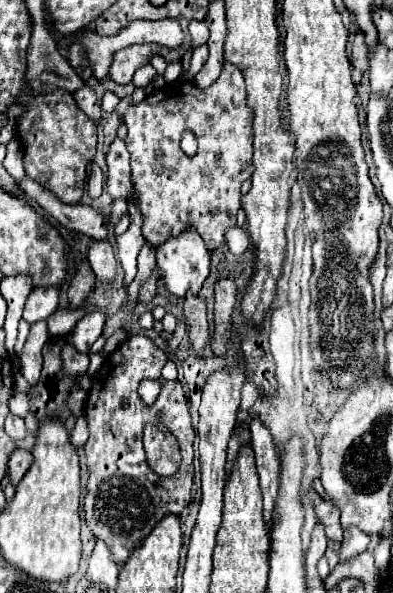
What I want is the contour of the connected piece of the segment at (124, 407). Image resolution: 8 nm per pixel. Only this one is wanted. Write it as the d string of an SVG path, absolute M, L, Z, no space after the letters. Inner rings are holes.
M133 335L118 345L104 361L100 371L92 377L88 391L84 415L90 427L90 437L84 445L88 483L84 495L86 525L96 539L102 539L110 547L110 557L114 563L122 565L138 547L138 543L150 535L154 523L164 519L168 513L180 515L190 503L192 477L194 477L194 451L192 443L196 431L188 413L188 399L178 381L162 381L160 395L152 407L144 405L138 395L140 379L162 379L162 367L168 355L149 337ZM146 423L162 423L180 441L182 463L176 475L162 477L156 475L150 465L146 465L146 455L142 444L142 431Z

